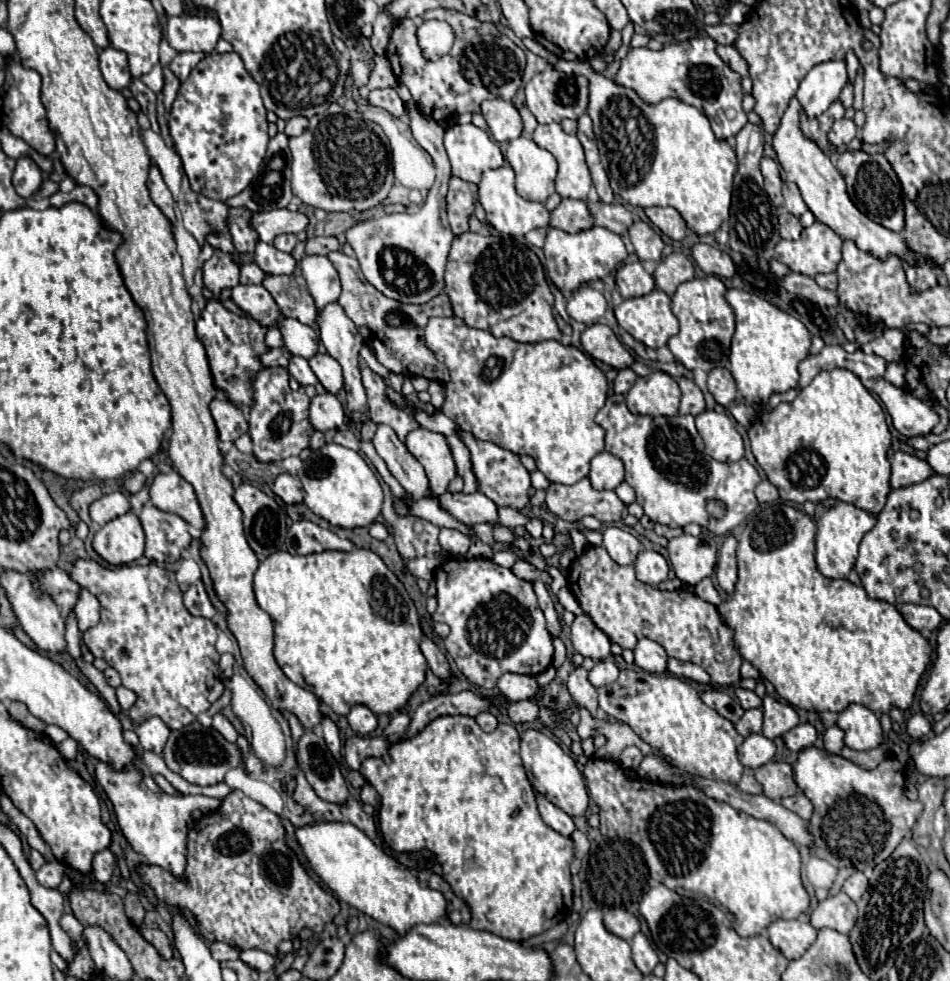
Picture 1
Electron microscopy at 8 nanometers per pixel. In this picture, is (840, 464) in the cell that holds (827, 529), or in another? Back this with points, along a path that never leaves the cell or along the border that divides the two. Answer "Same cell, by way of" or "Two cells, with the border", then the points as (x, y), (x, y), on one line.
Two cells, with the border (815, 504), (830, 497), (835, 497), (836, 499), (846, 501), (846, 503), (856, 504), (856, 507), (865, 509), (867, 512), (877, 516)

